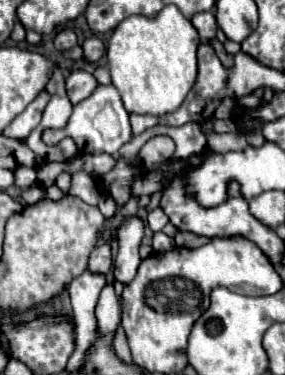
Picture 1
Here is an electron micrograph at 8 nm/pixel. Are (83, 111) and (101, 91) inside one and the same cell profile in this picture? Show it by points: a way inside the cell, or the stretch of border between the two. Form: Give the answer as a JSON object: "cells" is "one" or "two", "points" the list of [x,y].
{"cells":"one","points":[[92,101]]}

